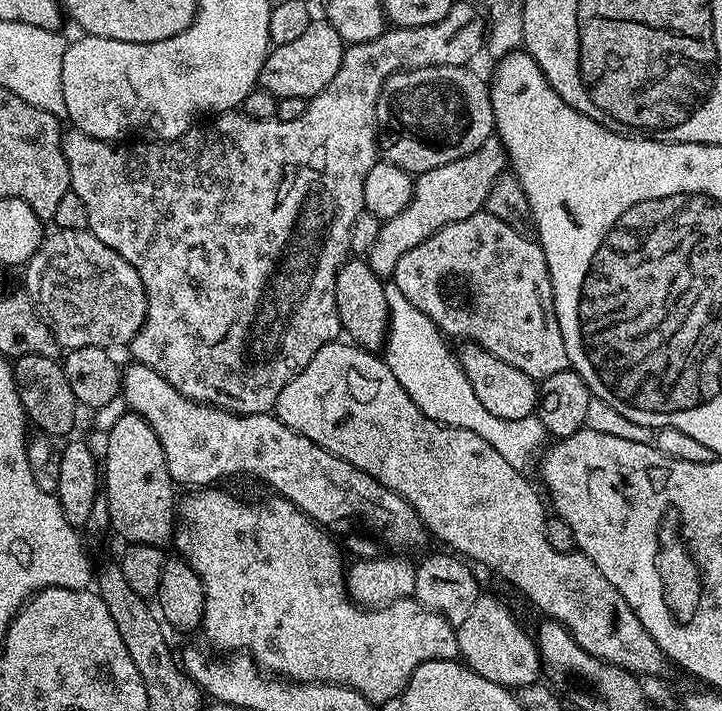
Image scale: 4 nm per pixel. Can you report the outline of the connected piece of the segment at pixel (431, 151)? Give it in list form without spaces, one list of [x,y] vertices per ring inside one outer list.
[[[430,66],[429,68],[410,68],[388,76],[378,94],[376,107],[376,142],[383,159],[410,174],[434,170],[454,158],[462,158],[486,142],[494,134],[494,110],[488,93],[490,84],[471,67]]]

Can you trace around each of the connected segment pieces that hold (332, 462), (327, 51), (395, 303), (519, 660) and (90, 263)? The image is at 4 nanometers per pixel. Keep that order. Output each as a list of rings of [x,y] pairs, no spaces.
[[[135,362],[129,365],[129,368],[125,367],[122,372],[124,401],[131,411],[146,418],[146,422],[150,422],[150,430],[158,434],[158,442],[162,442],[162,454],[166,454],[166,470],[170,470],[173,484],[212,486],[220,482],[223,476],[253,476],[254,479],[269,484],[272,487],[269,489],[275,495],[294,502],[298,510],[306,513],[312,521],[331,533],[333,537],[339,538],[343,547],[347,551],[349,548],[356,558],[376,558],[389,550],[416,548],[419,544],[430,540],[420,515],[412,509],[410,502],[406,502],[398,493],[382,486],[374,478],[370,478],[370,474],[358,470],[358,466],[310,442],[310,438],[286,426],[272,412],[245,416],[239,416],[237,412],[223,412],[210,404],[199,404],[197,400],[186,398],[174,386],[170,386],[170,382],[162,378],[162,374],[150,370],[148,366]]]
[[[313,19],[312,24],[306,26],[306,30],[295,42],[277,44],[269,51],[260,71],[259,87],[266,89],[270,94],[274,94],[277,100],[282,98],[302,98],[309,101],[322,90],[326,90],[326,86],[330,86],[330,78],[334,78],[334,74],[338,74],[338,70],[342,66],[345,47],[345,40],[340,37],[338,30],[334,30],[334,26],[328,24],[327,19]]]
[[[395,282],[385,283],[386,302],[388,303],[388,338],[382,349],[382,358],[394,370],[394,378],[414,398],[418,410],[426,414],[426,418],[434,418],[439,424],[449,424],[462,430],[470,430],[478,434],[478,438],[486,438],[510,466],[516,467],[516,420],[498,418],[498,414],[490,414],[482,402],[478,402],[474,394],[474,386],[470,386],[470,378],[462,370],[459,359],[444,343],[445,337],[431,318],[422,314],[402,290],[398,290]]]
[[[480,595],[478,602],[474,602],[474,607],[471,608],[469,616],[466,617],[466,622],[462,622],[456,628],[456,637],[463,663],[490,682],[500,684],[509,690],[518,690],[527,684],[535,684],[541,679],[540,649],[536,647],[533,633],[527,632],[516,621],[515,614],[496,596]]]
[[[49,231],[23,272],[23,291],[32,299],[36,313],[61,349],[98,346],[117,350],[123,344],[131,345],[146,318],[146,290],[138,270],[110,250],[106,242],[98,242],[93,232]]]

